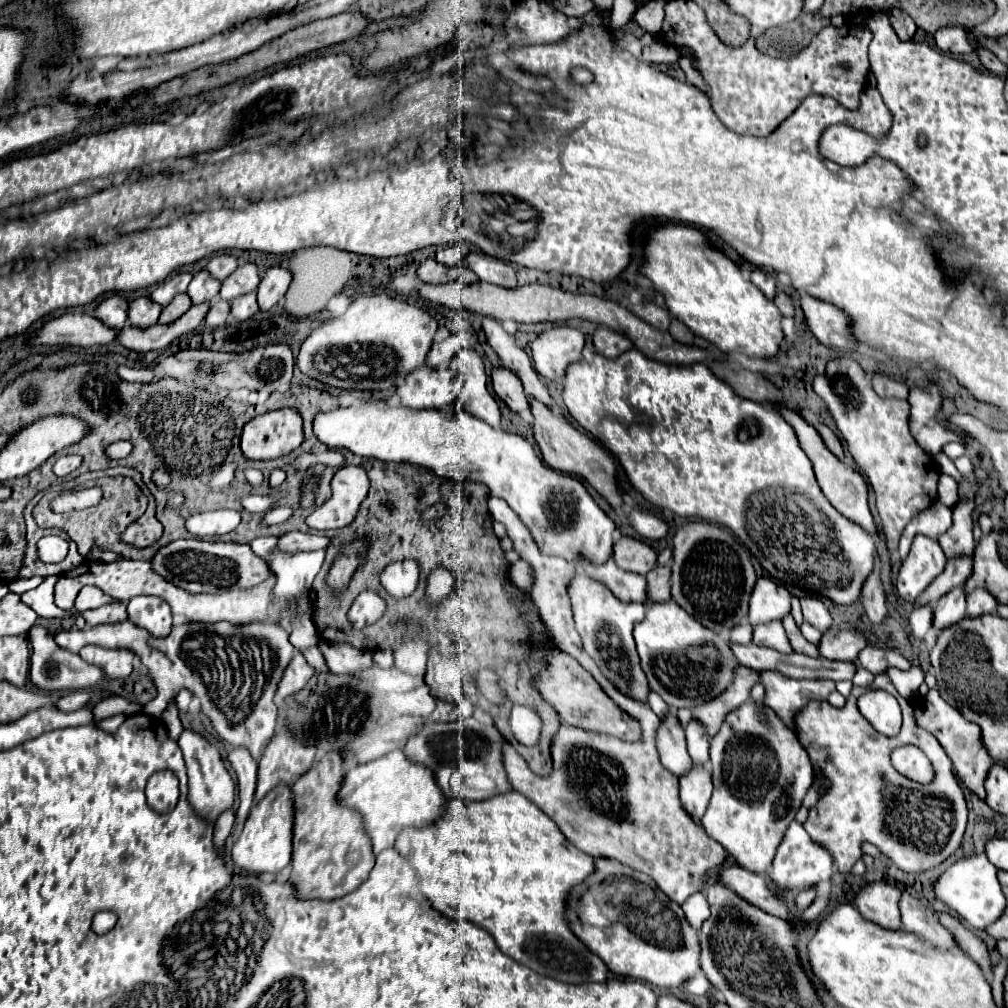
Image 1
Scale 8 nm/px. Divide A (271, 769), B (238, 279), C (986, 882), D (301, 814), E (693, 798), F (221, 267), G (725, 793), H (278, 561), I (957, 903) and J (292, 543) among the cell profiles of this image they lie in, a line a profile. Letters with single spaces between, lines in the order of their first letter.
A
B
C I
D
E
F
G
H
J

